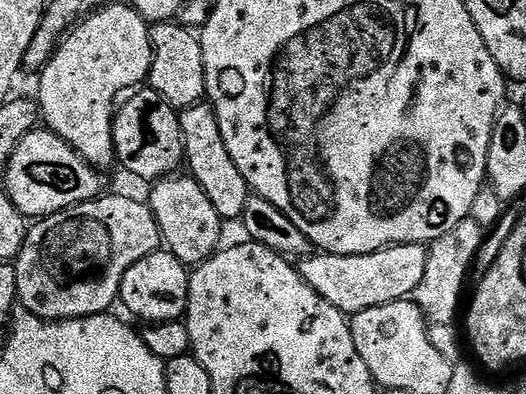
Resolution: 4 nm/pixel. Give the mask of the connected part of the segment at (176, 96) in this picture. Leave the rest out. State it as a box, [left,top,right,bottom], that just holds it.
[147,21,206,111]

